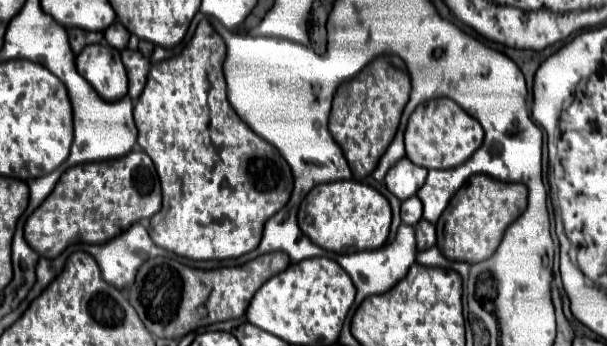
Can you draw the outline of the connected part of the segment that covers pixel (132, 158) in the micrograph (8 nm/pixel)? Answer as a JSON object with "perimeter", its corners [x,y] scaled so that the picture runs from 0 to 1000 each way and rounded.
{"perimeter":[[[214,439],[201,457],[145,468],[112,486],[89,555],[53,613],[40,653],[43,699],[66,740],[89,751],[115,705],[171,705],[234,630],[250,630],[267,601],[264,520],[241,439]]]}

